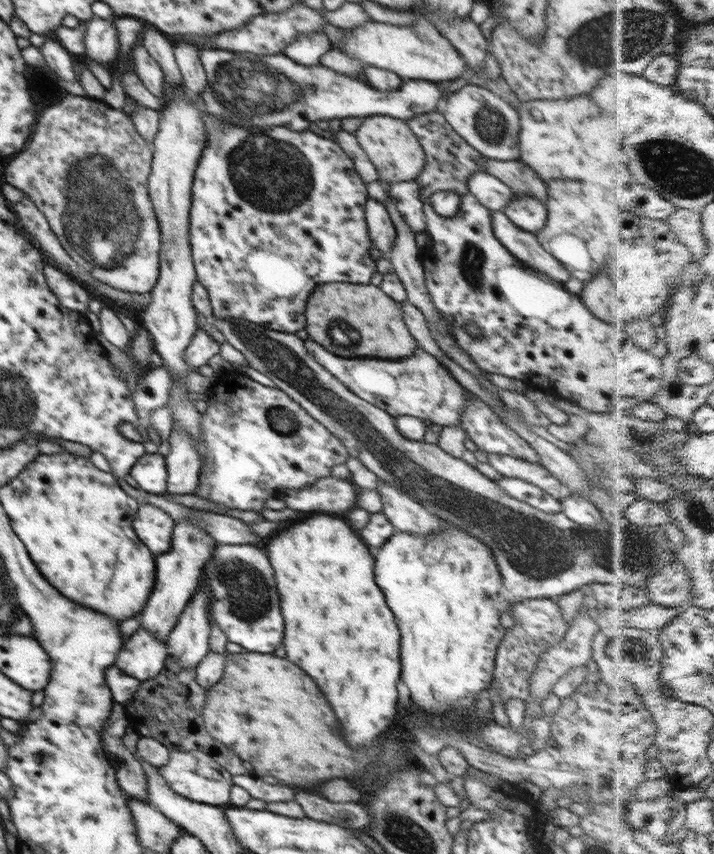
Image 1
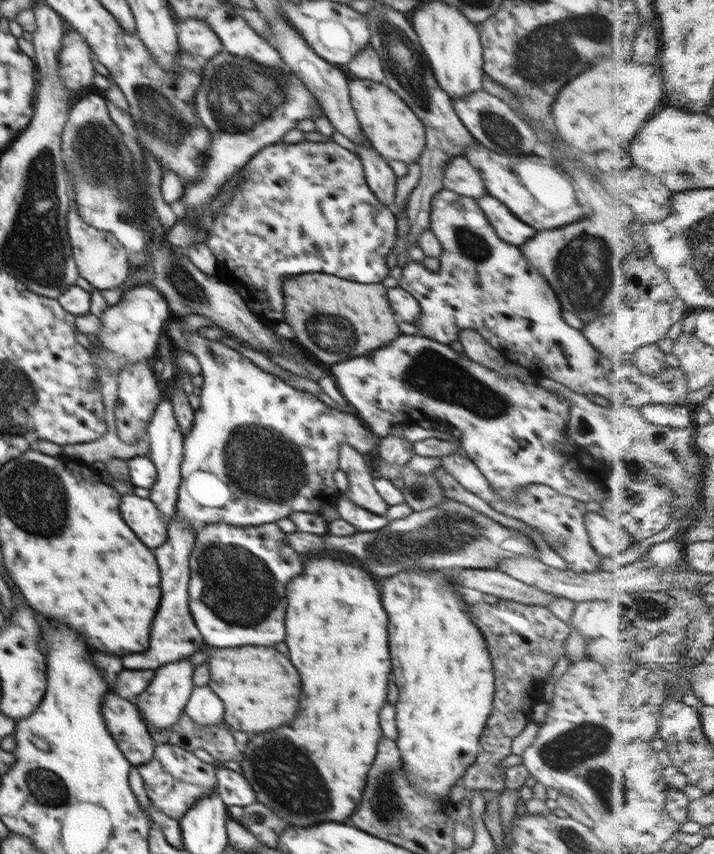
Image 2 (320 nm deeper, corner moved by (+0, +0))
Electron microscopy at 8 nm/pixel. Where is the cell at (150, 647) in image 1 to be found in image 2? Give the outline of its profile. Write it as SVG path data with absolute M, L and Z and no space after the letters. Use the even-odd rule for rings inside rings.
M186 519L170 520L167 524L166 542L152 549L162 570L162 600L152 624L152 636L148 648L144 652L124 656L122 662L125 669L156 671L163 664L189 658L205 647L205 642L189 609L189 558L195 547L195 535L193 526Z

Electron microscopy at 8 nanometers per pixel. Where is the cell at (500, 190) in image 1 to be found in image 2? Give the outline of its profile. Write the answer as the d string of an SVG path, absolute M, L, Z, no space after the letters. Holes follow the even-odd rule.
M464 156L454 157L443 166L443 188L474 199L488 193L477 170Z

